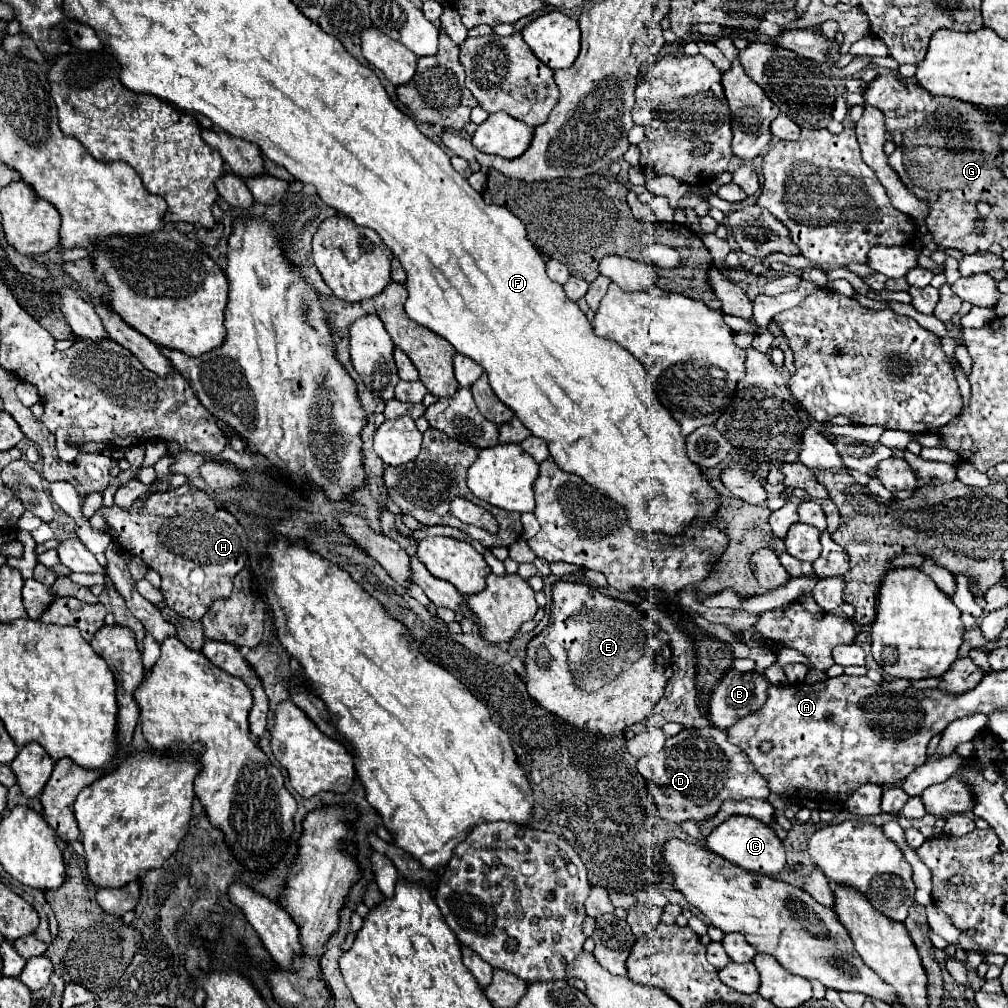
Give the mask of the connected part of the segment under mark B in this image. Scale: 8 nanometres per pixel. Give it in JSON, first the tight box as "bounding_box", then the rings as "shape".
{"bounding_box":[709,669,769,729],"shape":[[[731,669],[723,681],[719,683],[719,689],[715,689],[715,693],[711,695],[711,707],[709,707],[709,715],[715,727],[719,729],[729,729],[731,725],[735,725],[741,717],[747,717],[751,713],[757,713],[763,703],[767,701],[767,687],[769,681],[765,679],[765,675],[757,673],[757,671],[747,671],[741,673],[737,669]]]}

